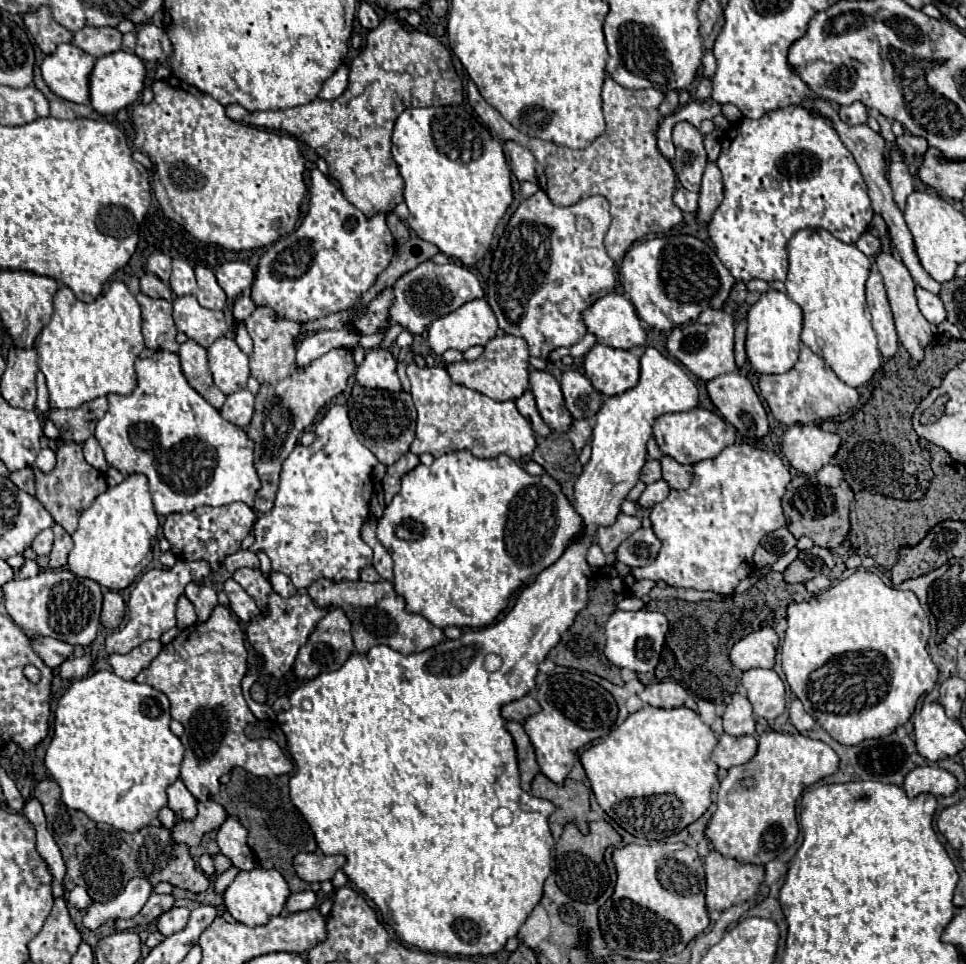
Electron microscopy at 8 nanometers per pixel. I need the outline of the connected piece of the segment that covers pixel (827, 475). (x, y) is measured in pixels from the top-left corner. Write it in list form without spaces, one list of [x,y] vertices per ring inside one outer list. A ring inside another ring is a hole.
[[[825,465],[819,473],[817,473],[817,481],[821,485],[827,485],[827,487],[837,487],[841,481],[843,481],[843,471],[841,467],[837,465]]]

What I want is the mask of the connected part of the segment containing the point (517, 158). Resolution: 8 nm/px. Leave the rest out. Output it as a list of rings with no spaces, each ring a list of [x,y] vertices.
[[[507,141],[505,143],[505,149],[509,153],[509,165],[511,165],[511,171],[515,173],[517,181],[523,183],[523,181],[531,181],[531,183],[537,183],[537,177],[535,177],[535,157],[531,155],[531,151],[515,141]]]

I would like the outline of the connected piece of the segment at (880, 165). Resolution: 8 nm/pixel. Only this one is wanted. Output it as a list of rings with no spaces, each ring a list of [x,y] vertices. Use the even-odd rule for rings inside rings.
[[[819,97],[809,99],[809,103],[811,103],[811,111],[813,111],[815,115],[827,117],[827,119],[831,121],[831,125],[833,125],[835,131],[837,131],[837,135],[841,137],[841,141],[847,145],[847,149],[853,153],[855,161],[859,163],[859,169],[861,169],[861,173],[863,173],[863,177],[865,177],[865,183],[867,183],[867,187],[869,187],[869,197],[871,197],[873,209],[875,209],[875,213],[881,213],[881,217],[885,219],[885,223],[887,223],[887,227],[889,227],[891,243],[893,243],[895,249],[899,251],[899,255],[901,255],[905,267],[909,269],[911,277],[915,279],[915,283],[917,283],[919,287],[923,287],[923,289],[927,289],[927,291],[931,291],[931,293],[937,295],[939,289],[941,289],[941,285],[939,285],[933,277],[929,277],[929,273],[921,267],[919,257],[917,257],[917,253],[915,253],[913,235],[911,235],[911,231],[909,231],[907,225],[905,225],[903,211],[897,207],[897,203],[895,203],[895,199],[893,199],[893,193],[891,193],[891,187],[889,187],[889,181],[887,181],[887,177],[885,177],[885,141],[883,141],[883,137],[881,137],[879,133],[871,131],[869,125],[865,125],[865,123],[863,123],[863,125],[847,125],[847,123],[843,123],[843,121],[839,119],[839,115],[837,115],[837,109],[835,109],[831,103],[827,103],[827,101],[819,99]]]

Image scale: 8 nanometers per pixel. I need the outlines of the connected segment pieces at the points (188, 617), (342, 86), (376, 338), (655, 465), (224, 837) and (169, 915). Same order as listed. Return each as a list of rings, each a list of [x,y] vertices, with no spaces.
[[[179,599],[176,609],[177,627],[179,629],[185,629],[189,625],[195,625],[197,623],[197,613],[195,613],[195,607],[191,605],[191,601],[185,599]]]
[[[342,63],[336,72],[323,84],[323,87],[318,95],[320,99],[333,100],[341,96],[348,86],[349,70]]]
[[[379,333],[379,335],[363,335],[363,337],[359,337],[359,347],[363,347],[363,349],[375,349],[375,347],[379,347],[379,343],[381,343],[381,339],[385,337],[385,333]]]
[[[651,459],[651,461],[645,463],[645,467],[643,467],[643,471],[641,471],[641,481],[645,481],[645,483],[649,485],[649,483],[653,483],[653,481],[659,481],[661,475],[663,475],[663,473],[661,473],[661,463],[655,461],[655,459]]]
[[[227,817],[217,831],[217,845],[225,857],[233,861],[239,869],[255,869],[257,863],[253,859],[251,849],[247,847],[247,829],[239,819]]]
[[[173,907],[169,911],[165,911],[159,919],[157,919],[157,929],[169,937],[181,929],[187,927],[187,921],[189,921],[189,909],[185,907]]]

